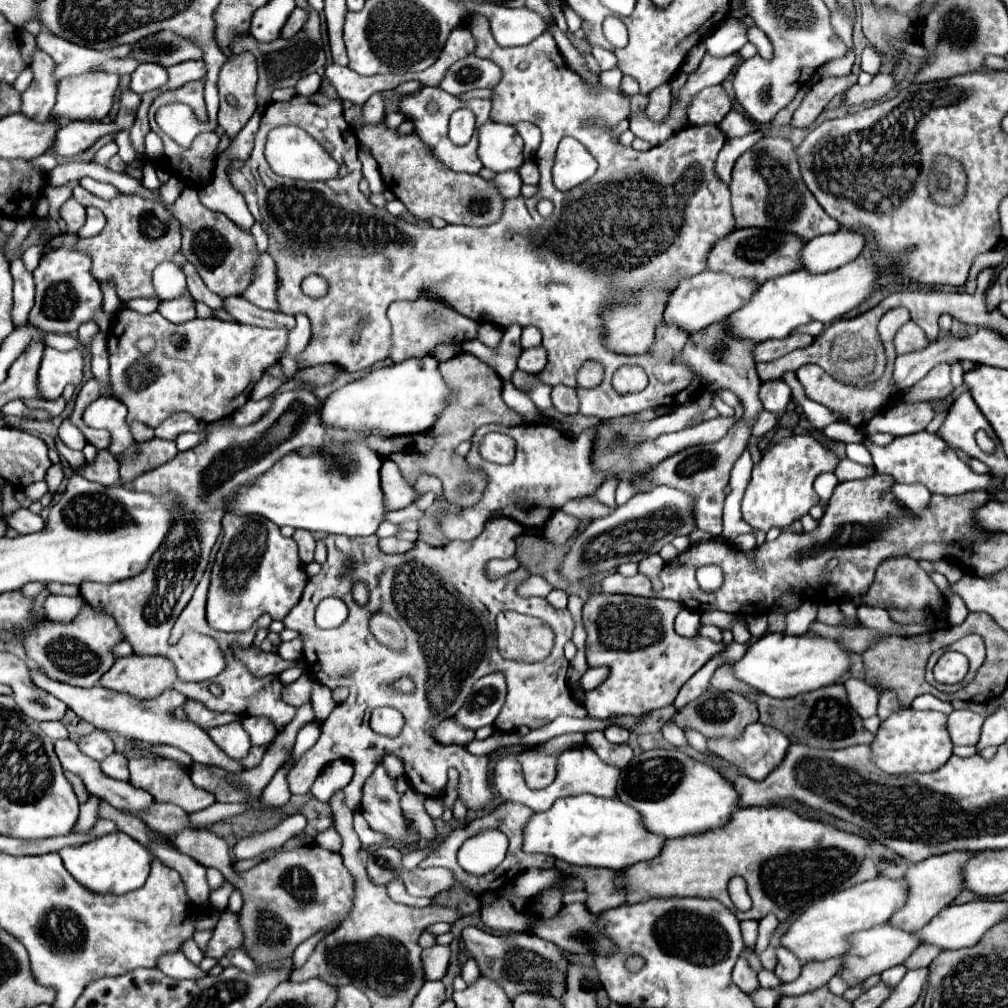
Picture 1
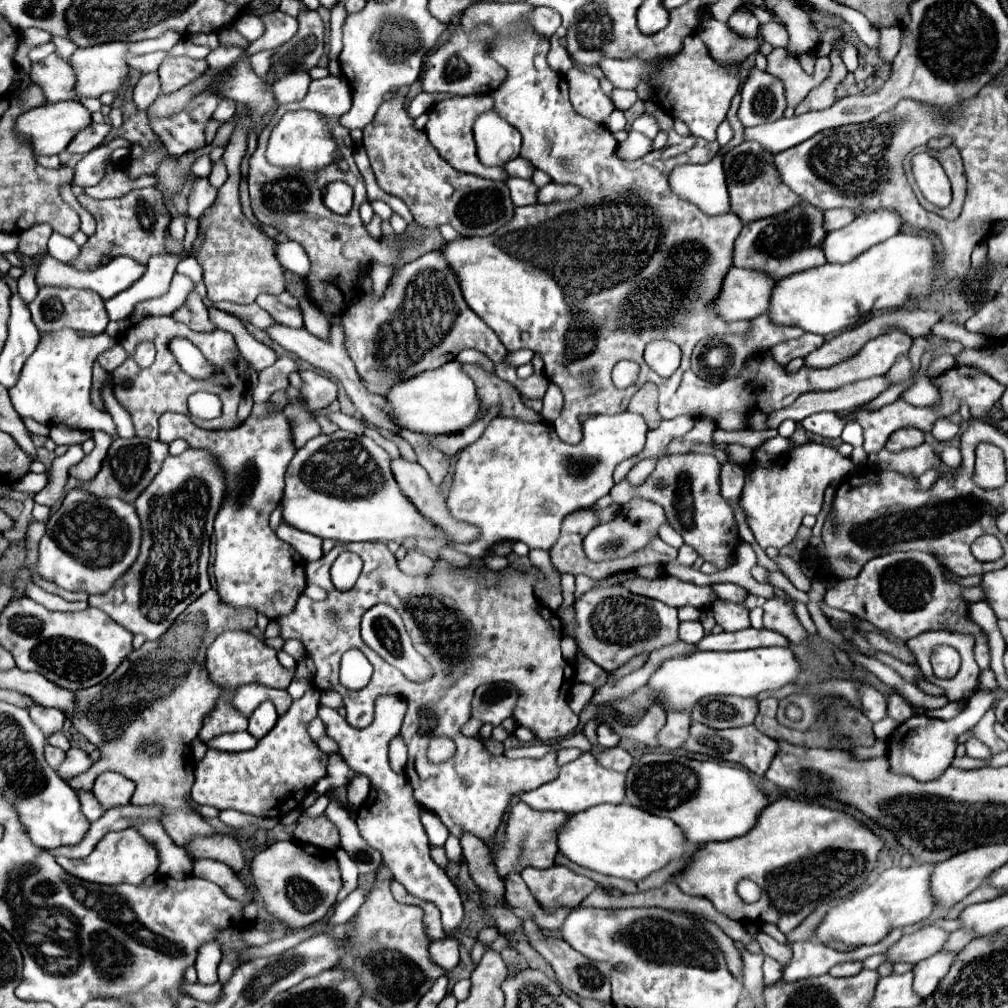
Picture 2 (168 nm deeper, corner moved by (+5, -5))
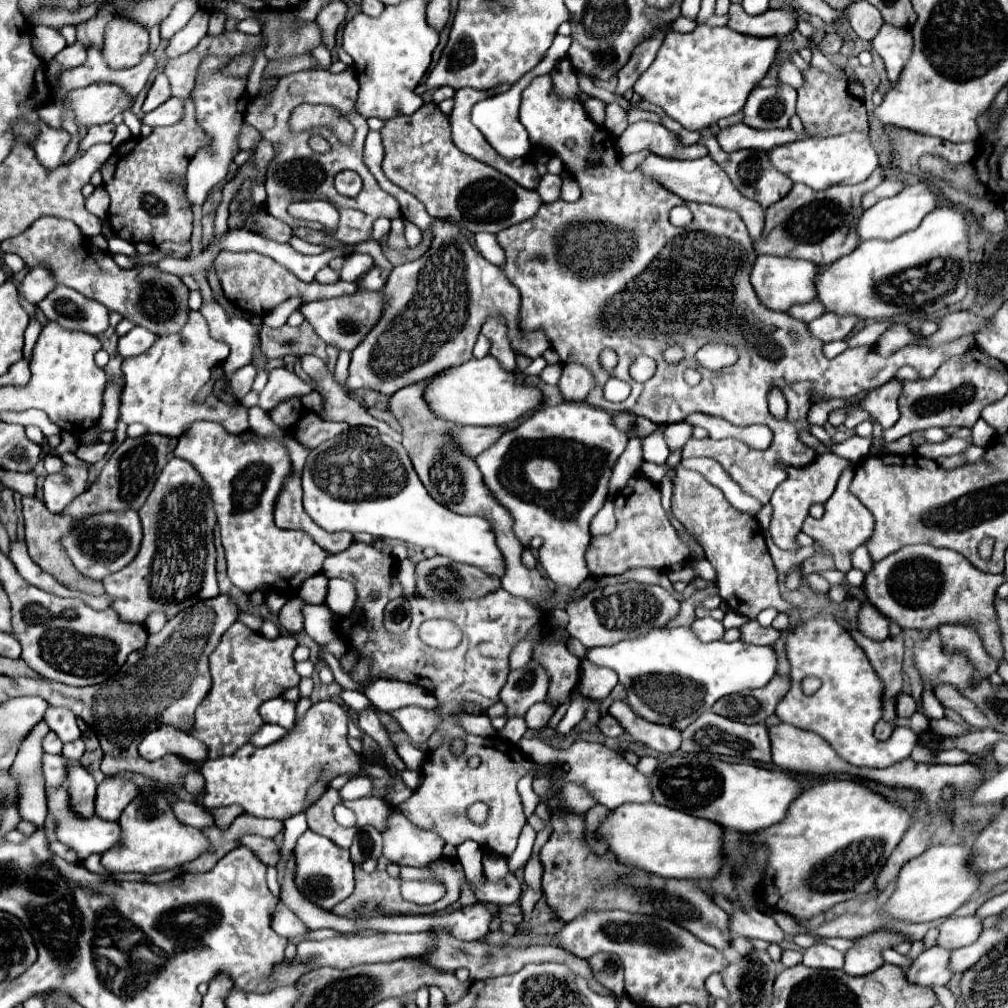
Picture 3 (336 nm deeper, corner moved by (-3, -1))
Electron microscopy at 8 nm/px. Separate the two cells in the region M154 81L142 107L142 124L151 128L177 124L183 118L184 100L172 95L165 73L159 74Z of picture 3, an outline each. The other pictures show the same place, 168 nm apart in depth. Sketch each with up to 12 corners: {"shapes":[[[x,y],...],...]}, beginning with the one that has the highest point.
{"shapes":[[[159,74],[144,100],[144,113],[161,106],[172,95],[169,79]],[[171,95],[142,124],[151,128],[177,124],[183,118],[183,99]]]}

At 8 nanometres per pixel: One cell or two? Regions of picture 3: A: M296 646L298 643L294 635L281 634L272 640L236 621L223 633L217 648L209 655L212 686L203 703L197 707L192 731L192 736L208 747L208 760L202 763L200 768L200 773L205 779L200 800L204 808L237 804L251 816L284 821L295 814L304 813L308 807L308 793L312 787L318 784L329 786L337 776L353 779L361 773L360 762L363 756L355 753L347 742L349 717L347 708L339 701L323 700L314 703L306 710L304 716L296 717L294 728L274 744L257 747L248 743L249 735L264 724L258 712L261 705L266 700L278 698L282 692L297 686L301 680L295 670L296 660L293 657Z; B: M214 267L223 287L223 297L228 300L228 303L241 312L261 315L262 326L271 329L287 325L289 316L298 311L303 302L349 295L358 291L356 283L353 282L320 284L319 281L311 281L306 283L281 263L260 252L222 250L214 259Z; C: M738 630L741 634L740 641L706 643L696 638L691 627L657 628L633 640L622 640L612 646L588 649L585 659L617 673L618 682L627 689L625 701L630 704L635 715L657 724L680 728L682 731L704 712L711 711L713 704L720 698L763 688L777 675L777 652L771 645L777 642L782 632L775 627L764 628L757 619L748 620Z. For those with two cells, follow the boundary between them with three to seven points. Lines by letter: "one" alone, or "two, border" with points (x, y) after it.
A: two, border (247, 743), (229, 754), (208, 759)
B: two, border (303, 301), (297, 295), (290, 296), (261, 316)
C: two, border (740, 641), (755, 644), (770, 646)

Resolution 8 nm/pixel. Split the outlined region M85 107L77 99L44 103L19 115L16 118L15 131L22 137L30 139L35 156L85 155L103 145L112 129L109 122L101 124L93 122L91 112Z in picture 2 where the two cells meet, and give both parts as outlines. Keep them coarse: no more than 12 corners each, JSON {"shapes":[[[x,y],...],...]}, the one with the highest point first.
{"shapes":[[[77,99],[19,115],[15,131],[35,156],[63,155],[92,124]],[[95,123],[79,132],[65,154],[85,155],[103,145],[112,127]]]}

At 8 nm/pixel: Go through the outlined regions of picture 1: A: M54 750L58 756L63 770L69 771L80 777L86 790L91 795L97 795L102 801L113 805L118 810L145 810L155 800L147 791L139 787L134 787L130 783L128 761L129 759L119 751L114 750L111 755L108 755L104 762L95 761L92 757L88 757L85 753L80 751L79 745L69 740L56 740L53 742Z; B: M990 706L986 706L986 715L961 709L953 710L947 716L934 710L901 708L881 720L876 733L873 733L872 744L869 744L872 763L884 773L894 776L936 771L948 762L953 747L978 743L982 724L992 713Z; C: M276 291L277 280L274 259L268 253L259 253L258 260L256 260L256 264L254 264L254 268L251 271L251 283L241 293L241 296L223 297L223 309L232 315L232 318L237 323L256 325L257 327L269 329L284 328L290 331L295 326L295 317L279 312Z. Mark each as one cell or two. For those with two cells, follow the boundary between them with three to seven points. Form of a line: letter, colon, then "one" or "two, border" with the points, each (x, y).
A: two, border (101, 762), (100, 768), (105, 774), (128, 781)
B: two, border (947, 716), (945, 726), (949, 739), (955, 745)
C: two, border (240, 296), (261, 308), (278, 311)

